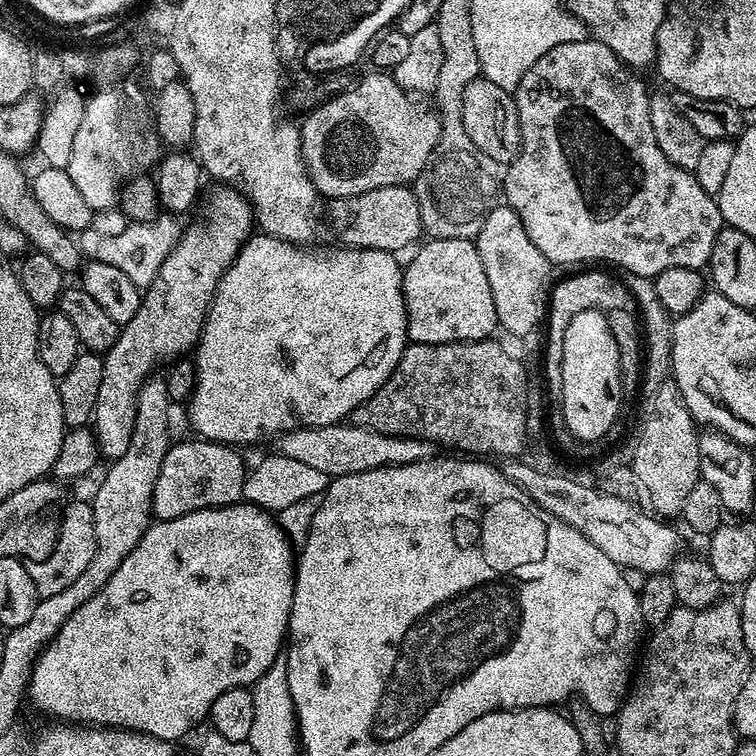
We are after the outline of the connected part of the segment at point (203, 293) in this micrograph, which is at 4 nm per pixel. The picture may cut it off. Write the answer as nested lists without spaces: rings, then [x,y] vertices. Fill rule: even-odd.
[[[216,186],[208,196],[204,217],[181,231],[180,240],[162,262],[162,270],[158,270],[158,278],[143,289],[138,314],[122,325],[114,346],[103,353],[102,383],[91,423],[99,455],[103,459],[105,456],[105,461],[122,458],[126,446],[130,446],[138,390],[145,380],[195,349],[224,271],[253,232],[252,205],[244,193],[231,186]]]

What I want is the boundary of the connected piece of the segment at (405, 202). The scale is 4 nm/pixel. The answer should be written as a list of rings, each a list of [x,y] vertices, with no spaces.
[[[407,185],[378,187],[365,194],[333,197],[327,204],[334,227],[341,230],[341,240],[347,247],[382,249],[397,253],[423,235],[421,215],[415,191]]]

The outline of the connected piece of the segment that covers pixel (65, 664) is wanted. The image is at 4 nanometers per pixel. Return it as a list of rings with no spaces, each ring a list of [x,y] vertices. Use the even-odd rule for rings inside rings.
[[[241,502],[222,506],[221,508],[203,508],[190,514],[182,514],[182,518],[156,520],[148,525],[146,534],[126,554],[122,566],[110,574],[110,582],[86,602],[86,606],[78,606],[66,622],[62,622],[62,630],[44,648],[44,653],[36,659],[32,677],[28,683],[27,699],[32,700],[34,707],[60,722],[73,726],[103,726],[118,728],[129,732],[150,734],[154,738],[162,738],[179,742],[192,727],[207,717],[210,706],[218,694],[231,688],[248,688],[256,683],[266,670],[281,655],[282,645],[288,634],[288,619],[294,602],[294,582],[296,581],[297,561],[294,559],[294,545],[280,529],[279,519],[273,513],[255,508],[253,504]]]

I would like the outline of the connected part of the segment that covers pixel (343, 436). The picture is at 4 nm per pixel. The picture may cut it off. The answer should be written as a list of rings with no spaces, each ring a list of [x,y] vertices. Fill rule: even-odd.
[[[341,422],[330,426],[313,428],[293,428],[275,437],[275,451],[286,458],[294,458],[314,470],[322,470],[330,478],[358,474],[386,466],[406,466],[410,462],[431,460],[437,455],[437,445],[422,438],[409,436],[387,436],[378,434],[373,428],[365,428],[359,423]]]

